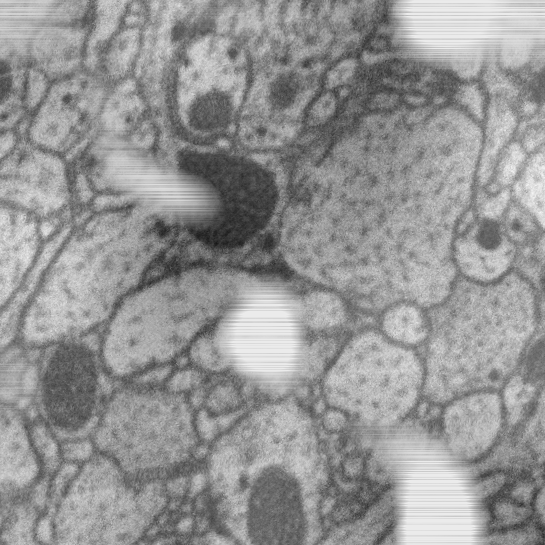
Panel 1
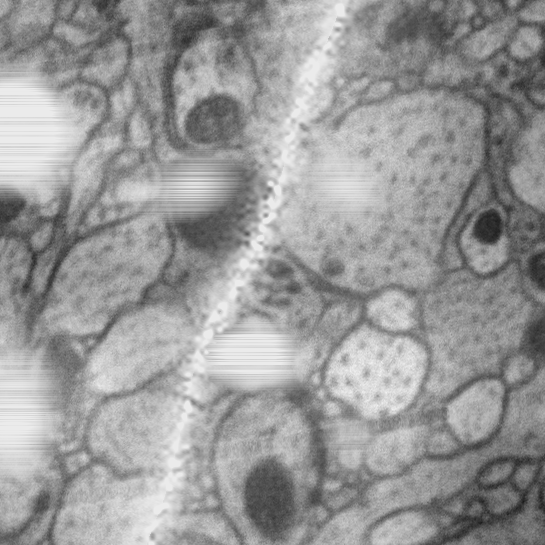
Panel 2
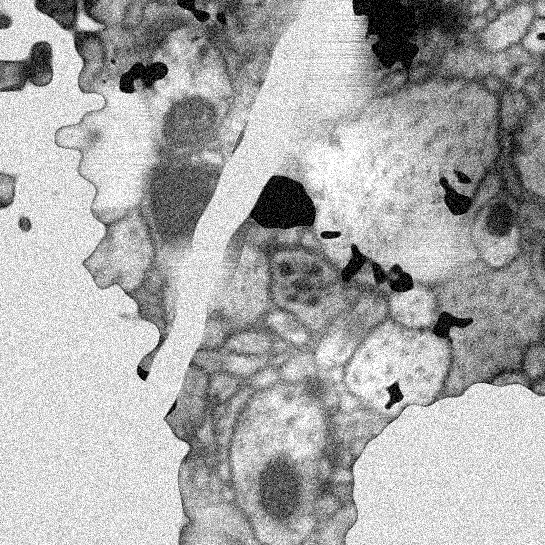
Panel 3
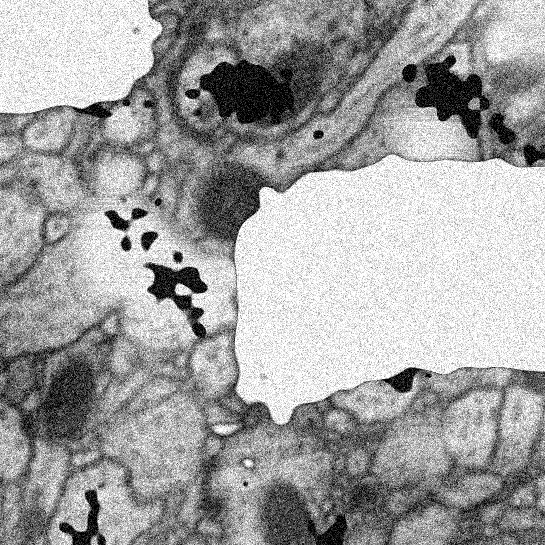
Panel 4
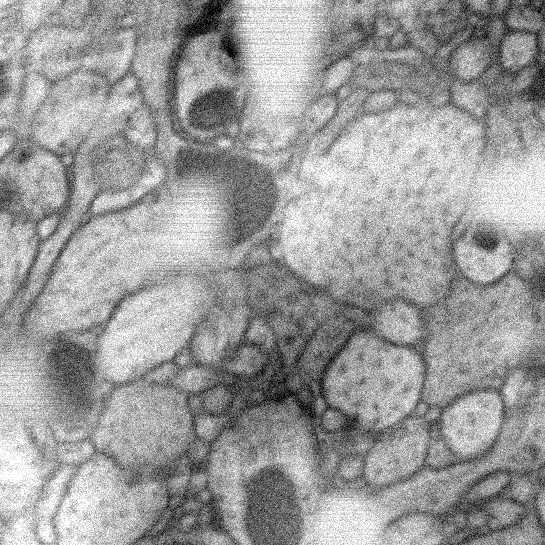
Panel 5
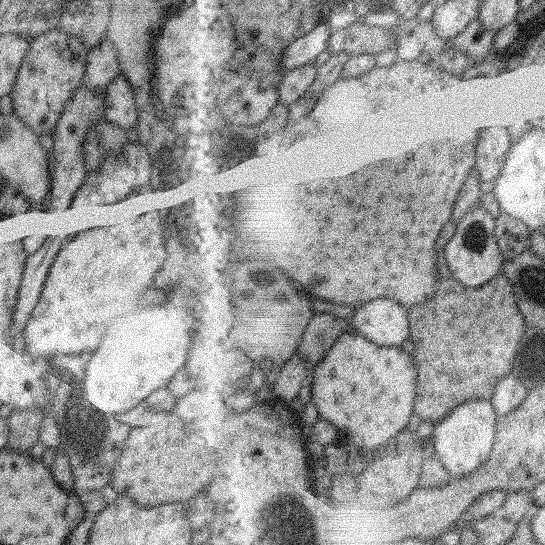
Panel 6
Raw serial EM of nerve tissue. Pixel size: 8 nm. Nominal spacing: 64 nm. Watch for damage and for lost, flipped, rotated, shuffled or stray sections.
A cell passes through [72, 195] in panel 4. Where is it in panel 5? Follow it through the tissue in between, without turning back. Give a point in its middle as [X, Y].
[31, 180]

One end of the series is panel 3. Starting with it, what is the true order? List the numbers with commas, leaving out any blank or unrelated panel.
3, 2, 6, 5, 1, 4

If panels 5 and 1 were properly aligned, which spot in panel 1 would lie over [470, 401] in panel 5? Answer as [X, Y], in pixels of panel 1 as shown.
[470, 401]

